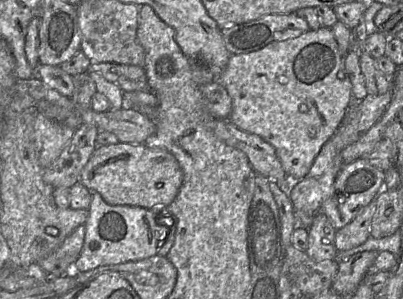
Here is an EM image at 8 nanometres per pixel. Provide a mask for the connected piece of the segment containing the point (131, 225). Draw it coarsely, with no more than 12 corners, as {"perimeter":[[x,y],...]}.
{"perimeter":[[91,191],[74,271],[158,254],[152,210]]}

